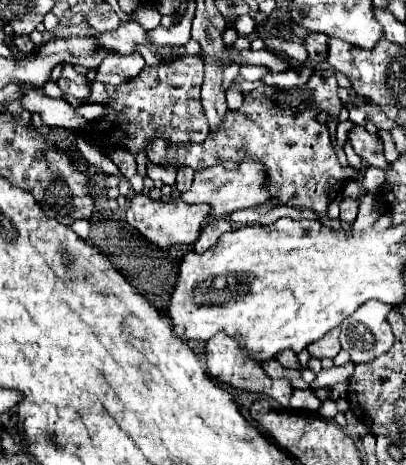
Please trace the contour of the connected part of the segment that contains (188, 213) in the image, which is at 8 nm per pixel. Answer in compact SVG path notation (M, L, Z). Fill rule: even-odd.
M134 195L130 199L126 219L128 223L138 229L148 241L152 241L158 247L174 247L174 245L192 245L202 233L204 223L208 221L210 207L200 205L188 205L182 199L170 199L170 201L152 201L148 195Z

